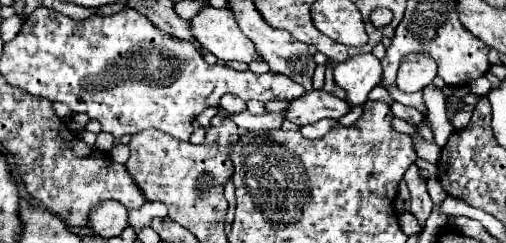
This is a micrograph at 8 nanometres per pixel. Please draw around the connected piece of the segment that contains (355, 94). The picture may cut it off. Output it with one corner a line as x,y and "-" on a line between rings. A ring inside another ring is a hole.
360,54
334,66
334,80
348,92
350,106
364,104
368,92
380,82
382,66
372,54

